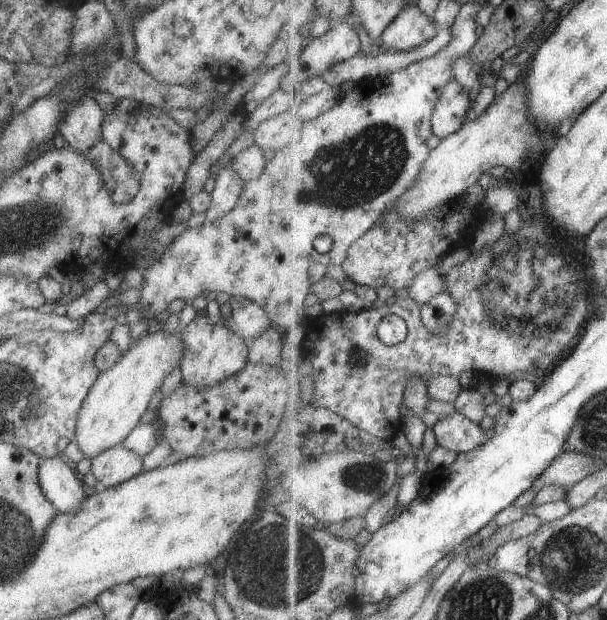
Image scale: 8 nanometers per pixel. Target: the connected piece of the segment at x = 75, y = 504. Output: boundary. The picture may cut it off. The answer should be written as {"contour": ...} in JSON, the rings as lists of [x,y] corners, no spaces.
{"contour":[[[61,455],[39,459],[38,484],[58,513],[73,513],[85,499],[82,482],[73,465]]]}

